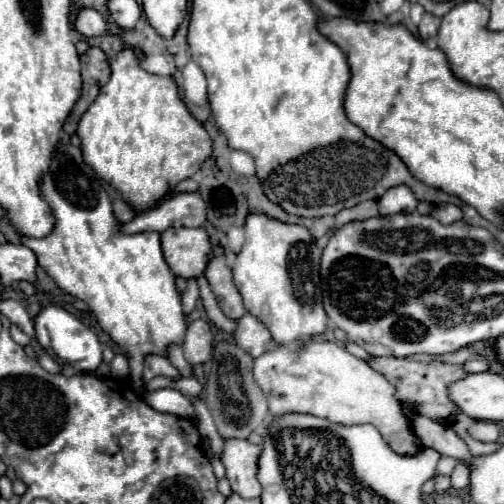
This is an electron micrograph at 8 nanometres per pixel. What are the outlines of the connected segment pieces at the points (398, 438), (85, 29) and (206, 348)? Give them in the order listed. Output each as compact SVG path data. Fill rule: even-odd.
M311 340L299 348L293 346L279 346L255 360L253 376L257 386L267 394L269 410L273 416L285 416L285 414L313 414L319 418L327 418L333 424L341 426L359 426L359 424L371 424L375 426L391 450L395 450L401 456L415 456L421 452L421 446L417 444L417 436L413 432L413 422L403 414L403 404L395 396L395 386L377 370L373 370L365 360L359 360L351 356L345 350L345 344L341 342L323 342L323 340Z
M83 8L83 10L79 10L77 16L75 16L73 26L75 26L75 30L77 30L79 34L83 34L83 36L87 36L87 38L89 38L89 36L101 36L101 34L109 32L109 28L105 26L103 16L101 16L97 10L93 10L93 8Z
M193 320L187 326L187 334L183 342L183 352L187 362L191 362L193 366L203 364L211 358L211 350L213 350L213 332L209 322Z

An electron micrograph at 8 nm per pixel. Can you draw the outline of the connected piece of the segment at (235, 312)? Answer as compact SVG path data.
M213 250L213 256L205 270L205 278L209 280L209 286L217 298L223 314L231 320L239 320L245 314L245 306L243 306L243 298L233 282L233 274L231 274L231 268L227 266L223 250Z

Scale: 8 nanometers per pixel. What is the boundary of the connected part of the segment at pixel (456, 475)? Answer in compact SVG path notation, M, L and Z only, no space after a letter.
M459 460L457 470L451 474L451 486L453 488L467 488L469 486L469 466Z

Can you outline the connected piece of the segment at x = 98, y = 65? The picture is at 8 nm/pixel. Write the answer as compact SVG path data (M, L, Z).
M91 46L85 54L81 54L81 76L83 76L83 94L81 94L79 102L75 104L71 116L63 124L63 130L67 134L73 134L77 130L81 116L95 102L101 88L111 78L111 64L101 48Z

